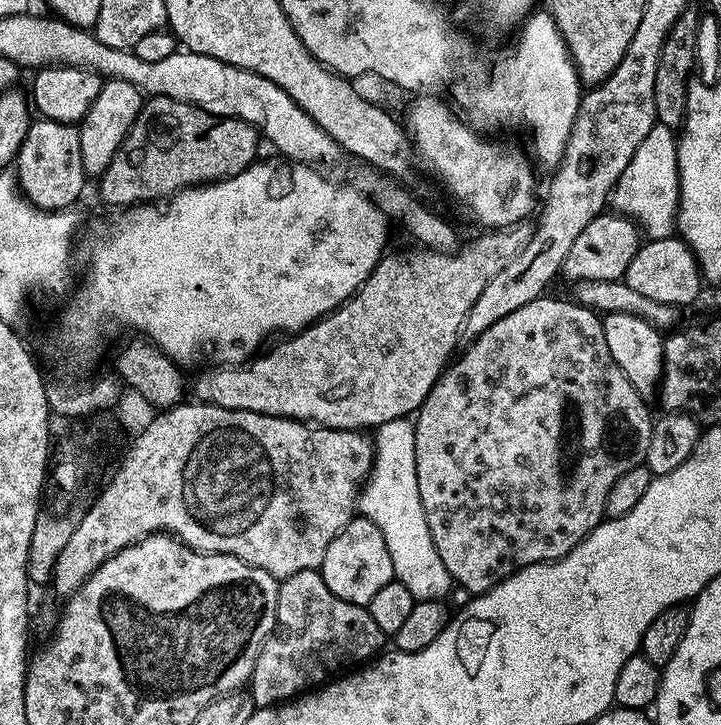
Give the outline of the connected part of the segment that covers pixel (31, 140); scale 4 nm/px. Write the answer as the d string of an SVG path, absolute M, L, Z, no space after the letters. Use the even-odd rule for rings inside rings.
M43 118L33 119L15 158L14 175L20 191L36 208L45 208L47 212L71 209L75 205L72 203L83 194L86 183L79 127Z

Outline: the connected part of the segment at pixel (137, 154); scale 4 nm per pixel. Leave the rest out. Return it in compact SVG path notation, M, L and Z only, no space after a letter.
M165 96L151 97L145 103L144 107L140 109L138 118L134 122L134 126L126 134L126 138L122 142L122 146L118 150L118 154L114 154L114 158L110 162L110 166L106 166L106 170L100 177L98 177L98 184L100 184L100 196L108 204L113 204L113 209L124 210L137 202L160 202L165 198L172 196L175 192L180 192L183 188L195 188L201 184L210 184L214 180L225 180L228 176L238 174L242 170L246 170L257 159L256 140L258 141L258 133L254 126L250 126L241 120L234 118L226 118L225 116L215 116L206 110L202 110L193 104L186 102L178 102L174 98L166 98Z

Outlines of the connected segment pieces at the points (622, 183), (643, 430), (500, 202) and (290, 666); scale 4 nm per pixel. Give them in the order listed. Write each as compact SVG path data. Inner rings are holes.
M657 123L634 150L630 166L622 170L612 190L610 204L619 215L628 217L642 229L648 240L665 240L673 231L676 211L680 209L680 170L676 153L677 133Z
M552 294L539 296L534 302L526 302L522 310L514 310L514 314L506 314L494 326L490 326L476 340L467 345L464 353L461 351L449 363L448 367L440 373L436 385L430 390L430 394L424 399L424 405L415 413L414 423L416 437L414 438L414 450L416 451L416 473L418 474L418 494L422 498L422 506L426 514L426 522L430 526L430 534L434 538L434 550L438 550L438 558L442 558L442 566L452 575L453 581L460 584L468 591L468 594L488 592L491 588L502 583L507 576L514 575L531 564L546 564L549 560L560 560L574 546L578 546L587 536L599 526L605 519L604 507L606 506L606 494L610 494L610 486L626 474L626 470L634 470L634 466L644 463L646 450L650 446L650 434L654 423L653 413L648 413L649 405L630 386L630 378L622 374L618 362L610 358L610 346L606 346L606 334L604 333L604 321L591 308L583 304L568 300L555 300ZM506 396L510 396L510 402L514 396L528 398L524 402L522 420L518 422L502 422L500 412L504 410L504 404L508 402ZM476 426L496 426L498 430L476 430ZM560 464L568 464L568 472L560 468Z
M420 94L413 100L416 101L408 108L406 131L415 151L428 159L429 170L444 183L445 190L478 223L485 224L485 229L505 228L527 221L532 207L534 212L538 204L533 161L477 132L463 115L454 111L451 103L443 104L439 95Z
M317 569L298 570L298 574L290 574L285 580L279 581L279 585L274 626L258 654L258 662L254 662L250 681L250 698L257 708L279 706L329 683L333 678L373 659L386 643L384 632L375 625L367 607L338 598L338 594L326 586Z

